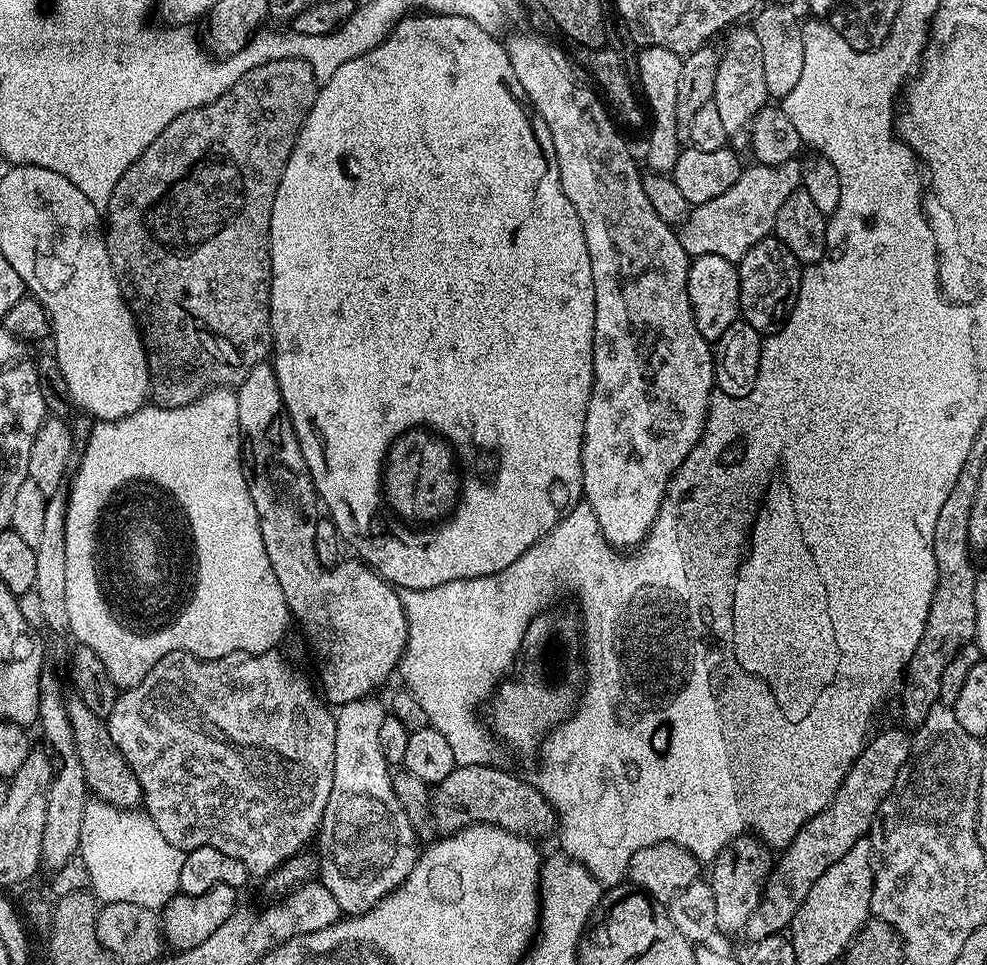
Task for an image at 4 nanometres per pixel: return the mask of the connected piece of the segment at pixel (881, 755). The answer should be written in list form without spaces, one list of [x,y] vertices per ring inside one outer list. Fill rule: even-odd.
[[[903,727],[900,728],[888,728],[880,733],[877,731],[869,739],[862,754],[858,754],[852,763],[852,769],[846,774],[842,786],[838,786],[838,794],[828,808],[810,818],[804,829],[779,853],[774,871],[764,886],[758,910],[750,914],[744,927],[744,932],[752,935],[753,941],[783,933],[791,925],[800,904],[806,902],[810,886],[814,886],[814,882],[818,882],[818,878],[822,878],[822,874],[826,874],[828,867],[838,862],[842,854],[869,835],[880,803],[890,794],[894,778],[898,778],[898,770],[902,770],[912,754],[912,736]]]

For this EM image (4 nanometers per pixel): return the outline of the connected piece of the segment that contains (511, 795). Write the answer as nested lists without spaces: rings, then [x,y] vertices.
[[[475,764],[474,766],[458,766],[442,782],[435,785],[430,792],[430,816],[436,819],[436,824],[444,834],[451,834],[459,828],[465,828],[471,824],[496,824],[511,832],[517,832],[520,836],[537,838],[536,836],[548,836],[557,831],[558,817],[556,811],[550,806],[550,802],[535,785],[528,781],[519,780],[512,772],[504,768],[496,768],[492,764]]]

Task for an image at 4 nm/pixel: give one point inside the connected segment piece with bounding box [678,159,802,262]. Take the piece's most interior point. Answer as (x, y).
(728, 225)

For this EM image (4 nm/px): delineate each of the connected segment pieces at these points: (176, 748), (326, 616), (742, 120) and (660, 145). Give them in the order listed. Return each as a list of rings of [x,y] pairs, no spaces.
[[[276,650],[255,654],[235,652],[222,658],[200,660],[188,652],[171,652],[158,661],[146,674],[146,678],[138,682],[138,686],[123,689],[114,702],[114,710],[110,710],[106,717],[110,738],[114,738],[114,746],[122,750],[122,758],[126,758],[130,770],[134,770],[134,778],[138,778],[138,786],[144,795],[143,811],[152,819],[154,826],[162,830],[162,838],[166,838],[170,846],[180,848],[185,854],[202,846],[214,846],[222,850],[222,854],[238,858],[238,862],[242,862],[242,866],[246,866],[246,870],[253,877],[261,878],[271,876],[280,865],[301,851],[311,836],[313,839],[317,835],[320,819],[330,798],[330,790],[334,786],[336,717],[325,707],[321,697],[316,692],[312,693],[311,686],[278,653]]]
[[[265,362],[254,366],[254,370],[250,370],[250,374],[246,374],[246,378],[235,389],[238,398],[238,422],[240,423],[240,435],[243,443],[246,445],[246,472],[248,475],[248,493],[254,502],[254,510],[258,510],[258,526],[262,530],[262,546],[266,546],[266,558],[270,558],[270,570],[274,570],[274,578],[278,578],[278,586],[282,586],[282,594],[284,601],[288,607],[291,617],[298,620],[304,636],[308,642],[308,646],[314,656],[314,660],[318,666],[318,678],[320,680],[320,689],[323,699],[332,706],[339,706],[348,701],[356,701],[365,699],[376,688],[380,687],[399,665],[400,656],[407,648],[408,641],[408,620],[405,618],[405,610],[400,602],[400,595],[393,585],[387,580],[383,580],[378,573],[373,572],[363,560],[359,558],[345,558],[340,563],[334,565],[333,568],[322,566],[322,562],[318,562],[318,554],[314,554],[314,526],[318,519],[316,513],[316,504],[318,508],[318,497],[316,495],[316,487],[310,478],[310,470],[306,466],[306,458],[302,458],[302,446],[298,446],[298,434],[294,434],[292,423],[288,417],[288,411],[284,408],[282,402],[282,390],[278,390],[278,378],[276,372],[272,369],[271,363]]]
[[[736,26],[727,36],[728,41],[720,52],[714,78],[712,103],[718,106],[718,115],[722,117],[731,147],[741,150],[740,148],[749,147],[752,119],[769,103],[770,97],[766,90],[766,77],[763,75],[762,45],[758,43],[758,34],[754,34],[751,26]]]
[[[662,46],[641,47],[639,51],[640,57],[636,60],[635,75],[638,77],[639,91],[650,113],[650,124],[652,120],[652,129],[648,132],[648,164],[652,167],[649,169],[656,174],[671,174],[674,170],[674,162],[682,150],[682,134],[678,130],[676,121],[678,74],[682,74],[682,58],[677,52],[671,52]]]

